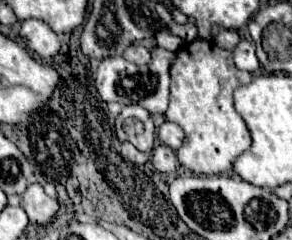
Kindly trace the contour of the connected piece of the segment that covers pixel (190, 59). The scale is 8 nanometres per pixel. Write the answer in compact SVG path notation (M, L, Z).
M195 39L177 51L171 67L171 101L165 117L185 131L185 141L177 149L183 167L197 175L225 173L231 171L235 157L249 149L249 129L233 107L233 91L251 79L251 73L233 65L233 53L217 47L213 41Z

